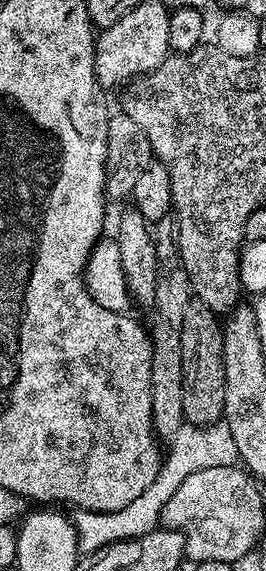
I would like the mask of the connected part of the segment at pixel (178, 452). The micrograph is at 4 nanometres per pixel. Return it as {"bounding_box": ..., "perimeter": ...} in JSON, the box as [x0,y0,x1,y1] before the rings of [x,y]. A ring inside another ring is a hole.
{"bounding_box":[71,422,240,555],"perimeter":[[[186,422],[171,437],[169,444],[171,446],[167,448],[155,482],[123,510],[99,512],[76,509],[74,511],[71,519],[76,527],[77,546],[80,553],[89,555],[105,545],[121,540],[137,539],[142,534],[153,531],[160,525],[163,506],[171,500],[171,495],[179,490],[185,478],[191,477],[198,470],[216,466],[235,466],[240,459],[230,427],[223,422],[210,425],[195,425]]]}

